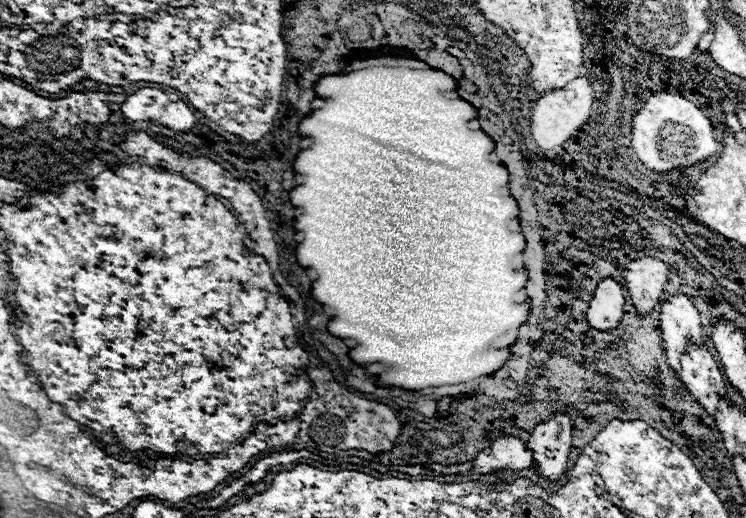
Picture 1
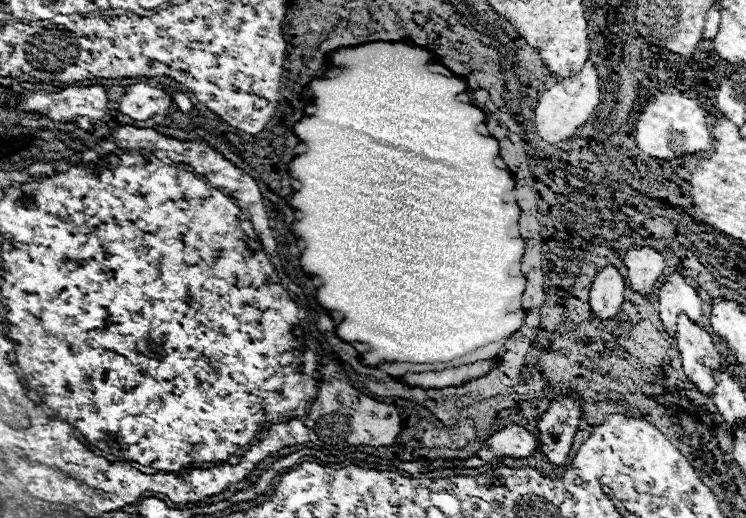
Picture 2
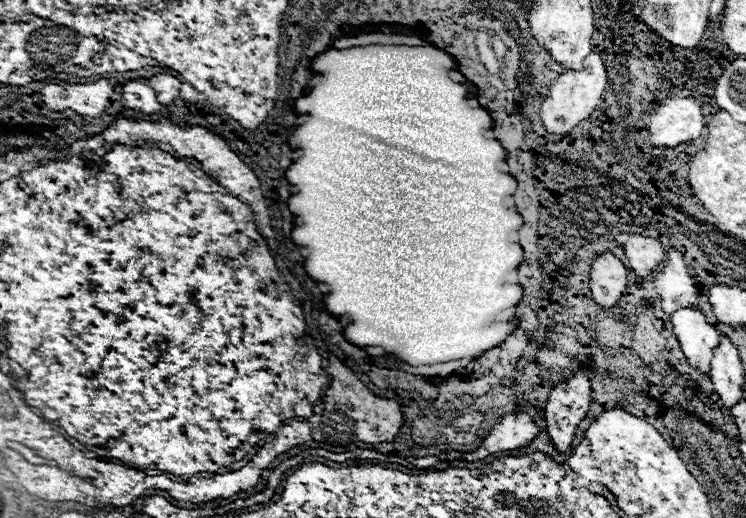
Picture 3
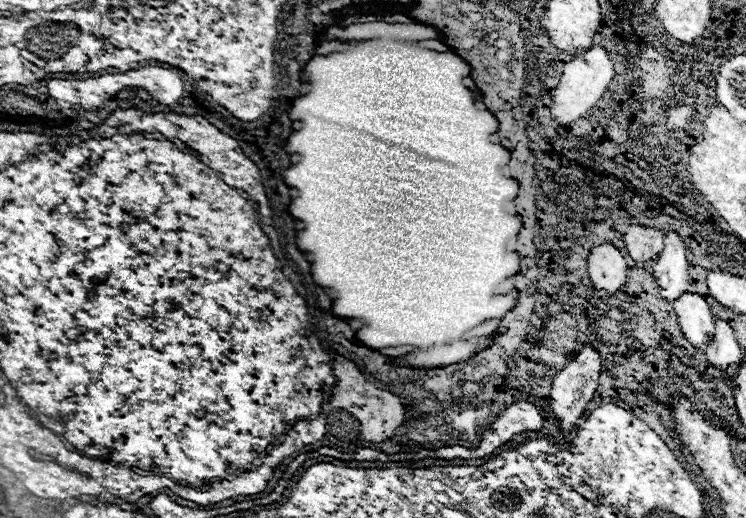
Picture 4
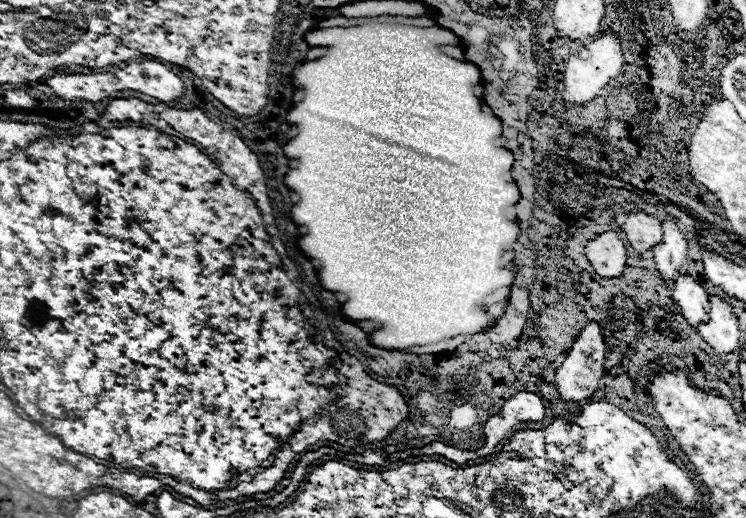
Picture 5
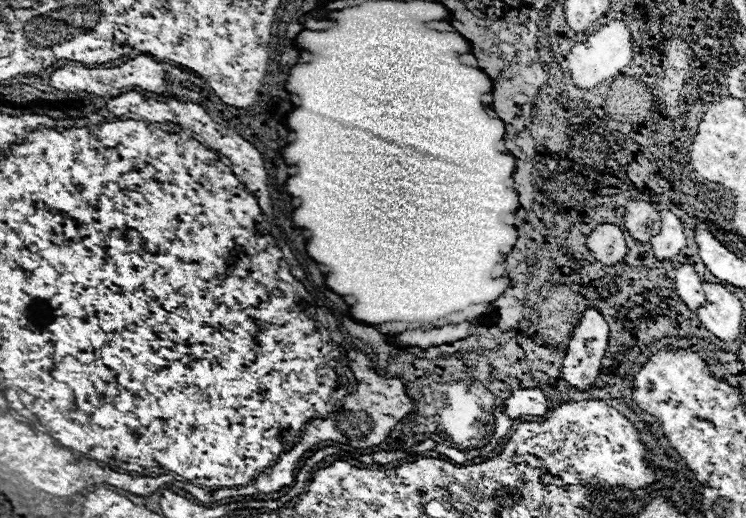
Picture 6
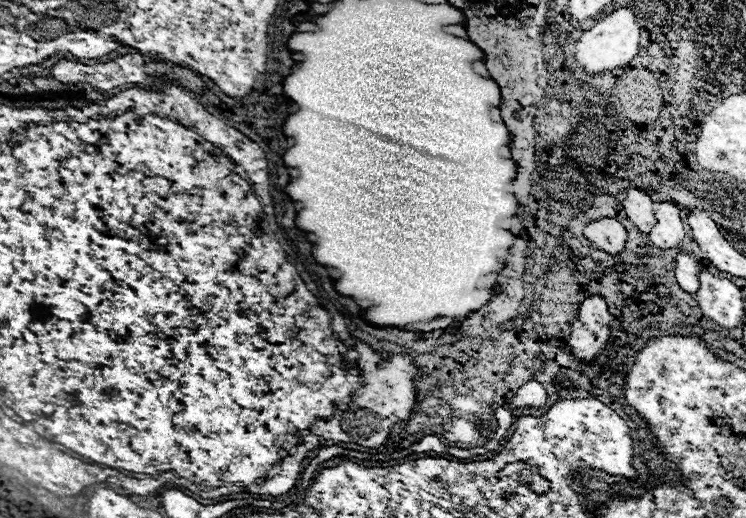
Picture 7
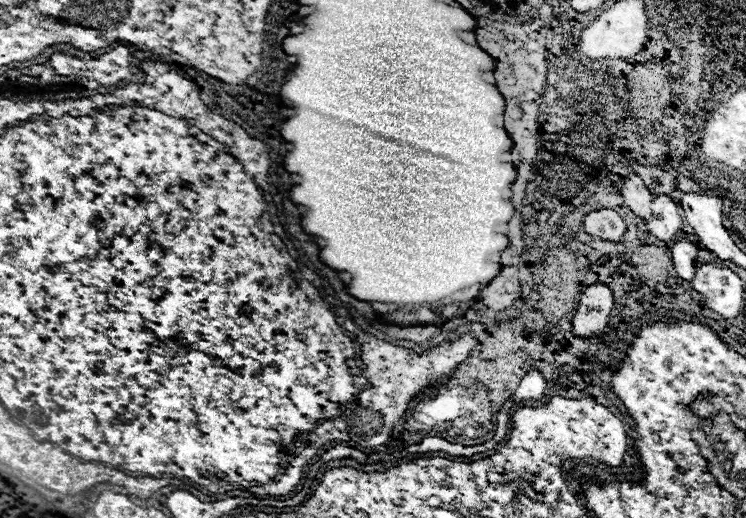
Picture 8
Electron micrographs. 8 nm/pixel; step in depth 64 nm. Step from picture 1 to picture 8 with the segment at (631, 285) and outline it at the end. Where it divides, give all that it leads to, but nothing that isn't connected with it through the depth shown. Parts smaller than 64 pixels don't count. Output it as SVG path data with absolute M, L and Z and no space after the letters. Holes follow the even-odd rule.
M632 174L628 178L624 178L624 188L622 188L622 196L626 198L626 204L630 206L630 210L640 216L640 218L648 218L650 216L650 206L652 206L652 192L644 186L642 178L638 174Z

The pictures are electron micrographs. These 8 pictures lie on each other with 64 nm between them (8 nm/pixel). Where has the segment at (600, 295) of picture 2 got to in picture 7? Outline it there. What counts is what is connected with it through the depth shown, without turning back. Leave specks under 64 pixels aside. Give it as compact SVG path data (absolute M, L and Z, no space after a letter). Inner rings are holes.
M606 216L600 220L592 220L584 228L584 236L590 242L594 242L598 248L602 248L610 254L618 254L626 242L626 228L616 218Z

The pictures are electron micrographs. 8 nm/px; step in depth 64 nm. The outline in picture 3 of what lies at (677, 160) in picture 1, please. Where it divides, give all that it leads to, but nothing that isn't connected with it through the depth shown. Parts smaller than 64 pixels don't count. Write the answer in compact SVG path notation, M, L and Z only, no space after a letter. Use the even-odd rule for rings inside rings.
M666 98L646 122L652 146L676 146L688 138L698 138L704 130L700 108L688 98Z

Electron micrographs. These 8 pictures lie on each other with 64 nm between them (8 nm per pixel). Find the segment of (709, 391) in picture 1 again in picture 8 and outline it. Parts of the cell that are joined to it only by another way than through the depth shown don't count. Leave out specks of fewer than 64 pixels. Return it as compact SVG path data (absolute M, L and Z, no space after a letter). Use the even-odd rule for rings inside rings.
M676 238L674 246L672 246L672 260L674 260L674 268L678 270L678 274L692 282L694 270L696 270L696 256L698 256L698 246L692 244L688 238Z

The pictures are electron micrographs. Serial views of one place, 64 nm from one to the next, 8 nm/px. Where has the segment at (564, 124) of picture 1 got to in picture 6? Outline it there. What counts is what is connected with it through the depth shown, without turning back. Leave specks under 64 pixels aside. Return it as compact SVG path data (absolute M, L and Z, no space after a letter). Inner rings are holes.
M612 20L600 28L596 28L592 34L588 34L582 42L578 42L572 52L570 52L570 74L574 78L574 82L582 88L592 88L592 84L596 86L598 82L612 78L612 74L620 74L624 70L624 66L628 66L628 62L634 56L634 46L632 46L632 34L630 28L624 20Z

